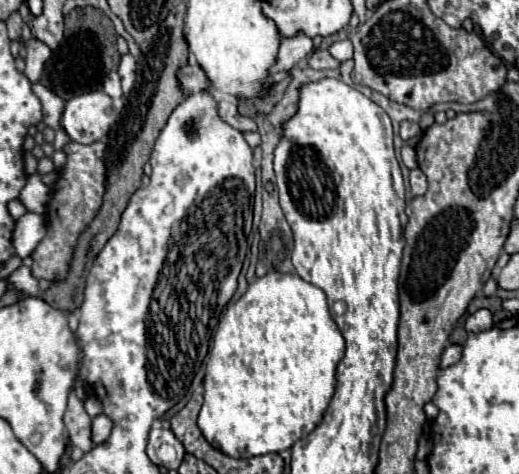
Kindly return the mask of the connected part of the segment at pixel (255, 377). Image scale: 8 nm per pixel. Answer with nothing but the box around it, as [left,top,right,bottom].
[198,272,344,458]

